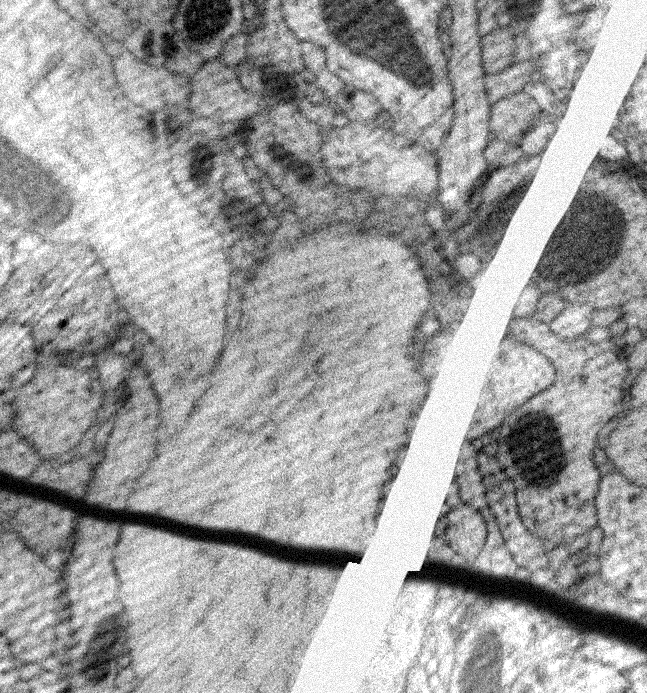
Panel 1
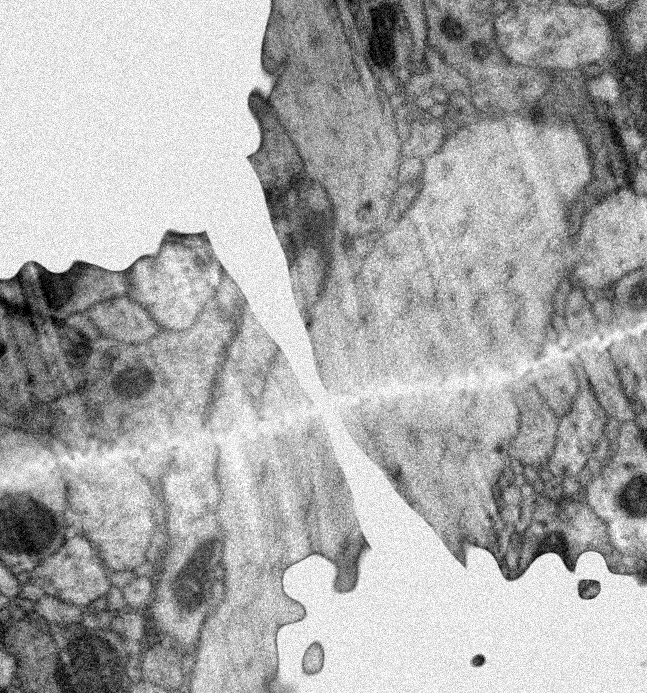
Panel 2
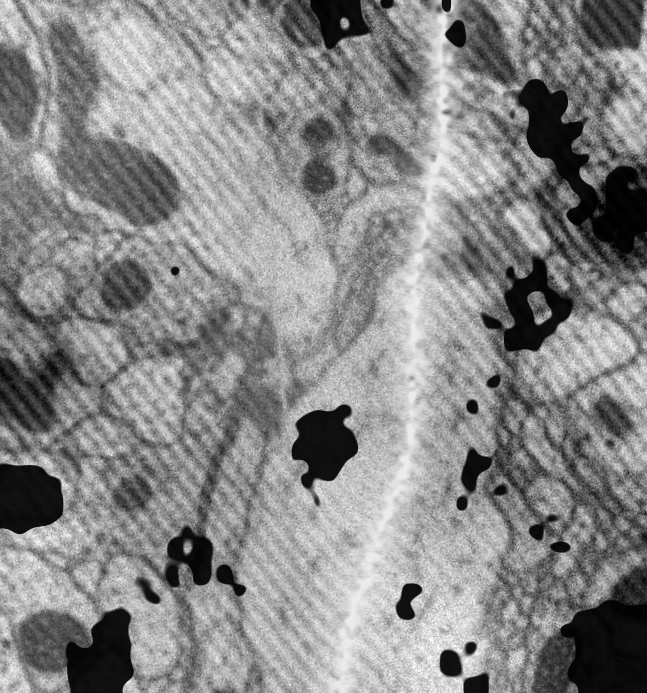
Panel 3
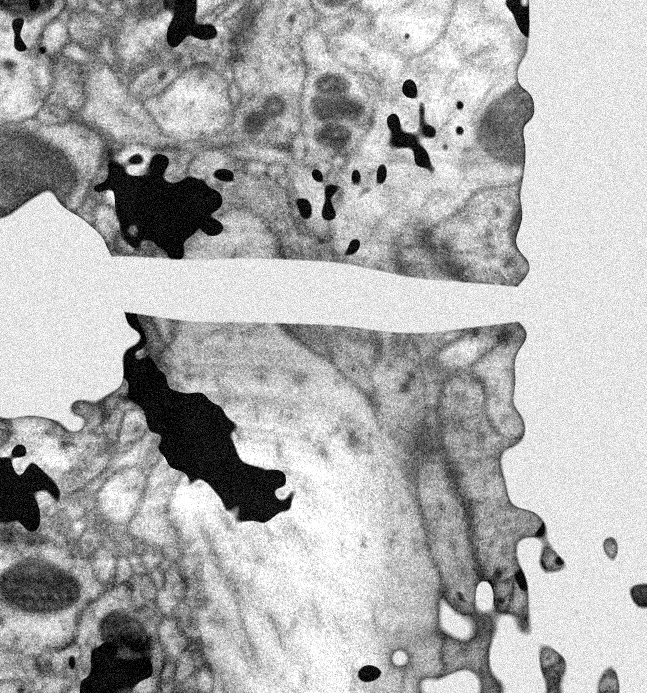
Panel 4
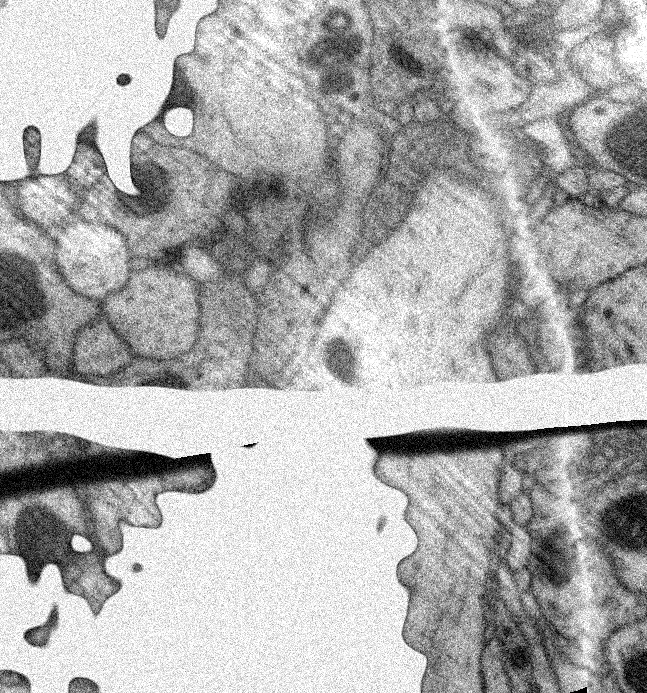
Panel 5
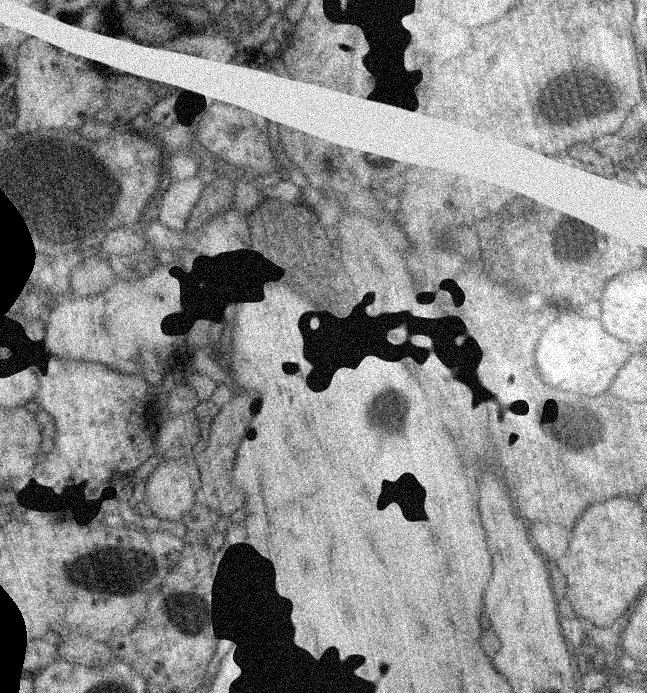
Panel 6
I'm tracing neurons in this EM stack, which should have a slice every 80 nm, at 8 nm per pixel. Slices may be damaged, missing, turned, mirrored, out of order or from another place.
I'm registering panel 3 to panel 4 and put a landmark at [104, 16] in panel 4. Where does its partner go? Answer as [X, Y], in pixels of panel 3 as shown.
[535, 59]

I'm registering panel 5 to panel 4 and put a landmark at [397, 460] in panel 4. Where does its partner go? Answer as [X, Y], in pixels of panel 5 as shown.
[292, 368]

